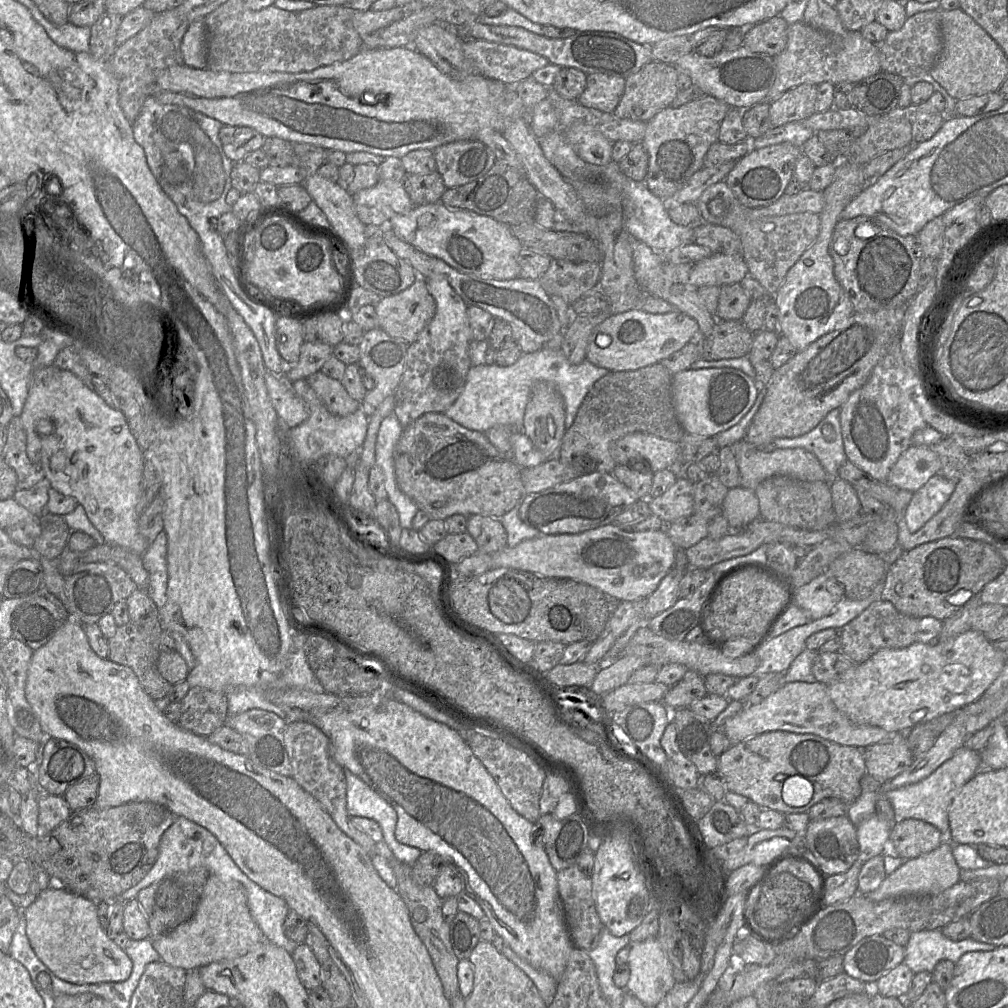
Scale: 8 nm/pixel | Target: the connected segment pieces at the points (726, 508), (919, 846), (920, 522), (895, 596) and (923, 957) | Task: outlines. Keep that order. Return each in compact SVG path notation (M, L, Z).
M735 487L729 489L723 504L722 513L732 530L743 530L760 516L759 500L754 491Z
M905 819L890 828L886 854L903 859L931 852L944 842L944 835L933 825L919 819Z
M936 474L913 492L904 511L904 522L909 532L919 530L944 506L954 492L955 485L955 482Z
M949 536L904 551L888 568L881 598L890 601L906 616L915 618L929 616L943 621L962 609L987 583L1004 571L1006 562L994 545L979 540Z
M941 929L922 930L911 933L905 946L903 963L914 974L922 971L932 973L938 962L950 960L957 963L967 952L992 951L993 944L979 942L971 938L954 941L943 935Z

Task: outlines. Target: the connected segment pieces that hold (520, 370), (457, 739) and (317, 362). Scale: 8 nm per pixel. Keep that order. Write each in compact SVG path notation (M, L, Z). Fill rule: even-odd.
M543 347L536 352L522 354L518 361L506 367L496 364L471 366L463 391L444 414L464 427L484 434L495 426L507 426L523 431L525 409L533 385L538 381L549 381L557 387L563 397L567 430L572 426L590 388L609 372L587 359L580 364L572 364L561 348Z
M342 701L332 709L314 717L311 721L329 739L332 758L343 768L360 778L365 784L379 793L396 811L397 822L394 835L399 843L418 848L421 852L432 852L441 856L446 864L454 865L462 874L465 882L464 892L474 899L483 909L485 918L491 924L495 936L499 936L518 956L536 969L539 969L556 981L563 974L568 957L574 945L565 922L563 907L558 892L557 871L549 861L540 838L540 828L518 814L501 792L498 784L484 765L473 754L460 731L445 724L429 719L408 705L397 701L382 701L378 705L368 705L361 709L349 709Z
M304 341L300 348L298 361L294 365L286 367L286 377L294 382L306 379L320 371L323 364L333 355L333 348L322 342Z

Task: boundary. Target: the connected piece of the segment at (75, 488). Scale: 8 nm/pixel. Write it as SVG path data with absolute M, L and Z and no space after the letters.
M48 366L33 372L20 419L26 433L27 455L43 469L51 488L75 498L84 507L105 543L127 548L142 556L150 545L138 529L140 514L137 505L142 492L143 451L132 435L124 414L107 405L73 373Z

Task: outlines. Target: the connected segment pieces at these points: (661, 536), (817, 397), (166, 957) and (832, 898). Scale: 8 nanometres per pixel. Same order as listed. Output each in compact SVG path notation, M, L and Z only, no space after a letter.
M614 524L578 534L541 535L492 554L492 568L513 568L541 577L585 583L617 601L647 599L675 564L676 546L665 529L626 532Z
M907 305L854 312L838 323L834 330L774 370L766 386L764 400L744 439L761 448L777 438L794 438L814 429L831 410L840 408L851 393L868 381L874 367L893 343L901 344L906 310Z
M210 875L194 915L168 934L152 939L152 943L161 961L190 971L243 956L263 940L263 933L251 915L243 886Z
M855 861L845 873L828 876L823 899L824 906L847 900L858 893L858 876L865 863Z

